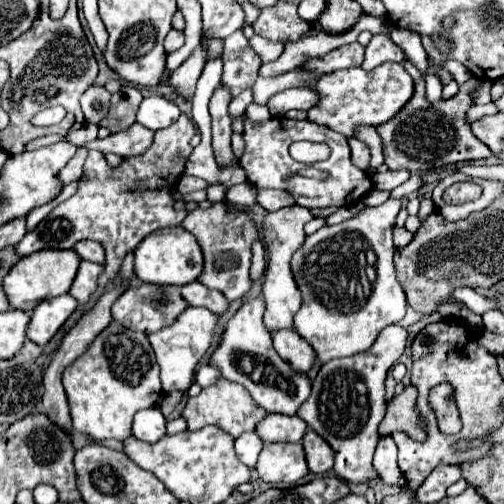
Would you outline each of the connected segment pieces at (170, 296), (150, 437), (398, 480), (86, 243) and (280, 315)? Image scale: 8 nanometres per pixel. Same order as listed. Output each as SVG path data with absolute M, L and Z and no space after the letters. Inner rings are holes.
M134 280L128 290L124 290L114 306L112 306L112 318L122 324L124 328L130 330L140 330L144 334L156 332L162 326L168 326L170 322L174 322L174 318L186 308L184 298L180 296L180 290L176 286L156 286L156 284L144 284Z
M156 406L138 410L132 422L132 434L142 442L158 442L166 434L166 418Z
M380 438L376 454L374 454L374 468L382 480L382 484L386 486L400 486L406 482L398 464L396 464L396 444L394 440L388 438Z
M82 240L82 242L76 242L74 246L74 252L82 258L82 260L90 260L90 262L100 262L102 264L102 246L94 240Z
M288 206L288 208L280 208L276 212L270 212L264 216L260 228L262 228L262 242L268 250L268 272L266 272L266 280L264 280L264 300L266 300L266 312L264 312L264 324L270 332L278 330L278 328L292 328L292 318L300 308L300 290L296 286L296 280L292 276L292 268L290 268L290 260L294 256L294 250L300 250L304 240L306 240L306 232L304 226L312 220L312 214L308 208L302 206Z

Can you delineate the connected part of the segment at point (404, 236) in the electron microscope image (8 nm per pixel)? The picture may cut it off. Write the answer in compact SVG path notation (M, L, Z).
M398 226L394 228L394 244L396 244L396 248L408 246L412 242L412 238L414 238L414 234L408 232L406 228L398 228Z

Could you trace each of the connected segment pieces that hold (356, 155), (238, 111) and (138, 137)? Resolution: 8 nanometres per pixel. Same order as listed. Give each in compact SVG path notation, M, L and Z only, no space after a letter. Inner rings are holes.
M348 138L348 144L350 144L350 148L352 148L352 162L354 162L360 170L368 170L368 162L370 162L368 146L362 144L358 138Z
M244 90L242 94L238 94L232 102L230 102L230 116L236 118L236 116L242 116L246 106L252 102L252 90Z
M134 124L128 132L110 134L110 136L104 138L104 140L96 138L96 140L92 140L92 142L82 144L80 148L100 150L100 152L112 152L112 154L118 154L120 158L126 160L126 158L144 154L144 152L152 146L152 140L154 140L154 132L152 132L152 130L146 130L144 126Z

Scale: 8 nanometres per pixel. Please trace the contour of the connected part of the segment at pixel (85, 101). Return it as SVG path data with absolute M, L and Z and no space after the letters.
M98 84L90 86L90 90L86 90L86 94L82 96L82 110L86 120L98 124L100 118L108 114L108 100L110 100L110 94L106 92L106 88Z

